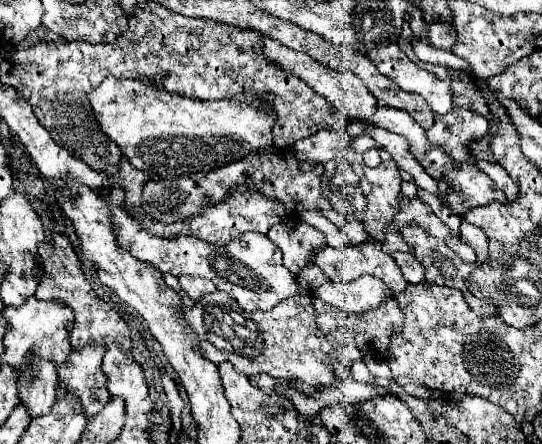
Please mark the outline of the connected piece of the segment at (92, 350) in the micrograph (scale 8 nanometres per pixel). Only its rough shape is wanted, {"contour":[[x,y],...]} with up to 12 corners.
{"contour":[[105,347],[71,349],[61,393],[77,393],[87,421],[109,401],[101,369]]}

